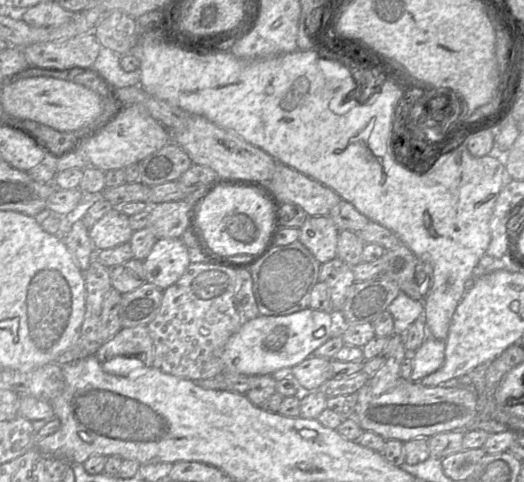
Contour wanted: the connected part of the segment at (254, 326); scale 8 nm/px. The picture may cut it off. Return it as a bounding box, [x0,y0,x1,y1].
[224,308,332,375]

